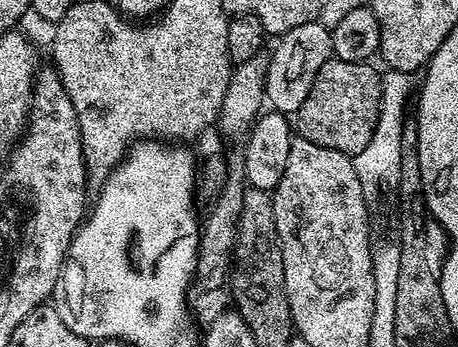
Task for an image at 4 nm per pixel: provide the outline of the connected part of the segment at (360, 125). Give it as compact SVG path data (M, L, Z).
M337 58L324 62L320 74L316 74L316 82L312 82L312 90L308 90L308 98L304 98L304 106L296 113L297 135L308 138L308 142L316 142L316 146L340 150L340 154L351 158L360 154L360 150L372 142L380 118L382 77L374 66L370 62L357 64Z

